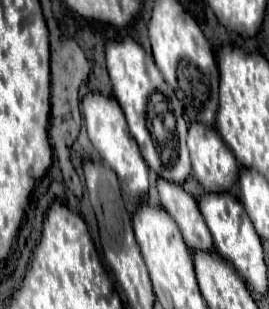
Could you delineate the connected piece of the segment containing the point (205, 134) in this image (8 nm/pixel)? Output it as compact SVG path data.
M190 124L188 148L192 158L192 174L210 192L230 190L238 176L236 156L228 152L224 140L214 126Z

